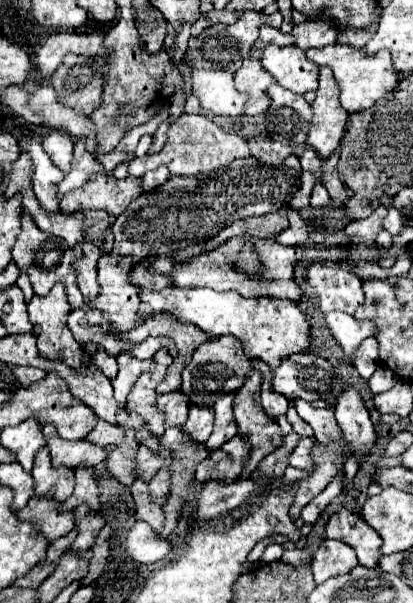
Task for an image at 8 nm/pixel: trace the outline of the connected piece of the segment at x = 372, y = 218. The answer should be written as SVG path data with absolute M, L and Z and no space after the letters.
M382 198L382 204L368 216L368 218L364 218L364 220L360 220L360 222L352 222L348 228L345 228L345 233L348 237L352 236L360 236L360 238L364 238L364 242L370 246L370 244L374 244L376 242L376 236L378 236L378 232L382 230L382 220L386 218L386 210L388 210L388 202L390 202L390 198Z

